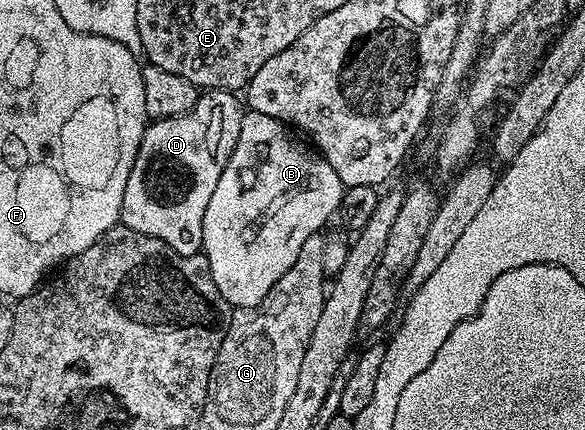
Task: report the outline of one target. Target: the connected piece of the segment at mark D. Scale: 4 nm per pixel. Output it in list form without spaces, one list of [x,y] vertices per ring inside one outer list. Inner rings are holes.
[[[207,90],[183,116],[148,123],[125,186],[121,220],[126,227],[165,242],[182,256],[200,255],[205,212],[243,126],[245,108],[235,96],[231,90]]]

